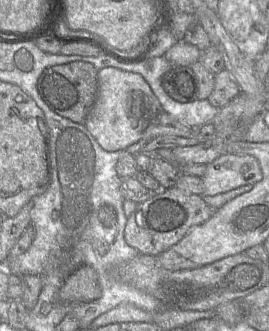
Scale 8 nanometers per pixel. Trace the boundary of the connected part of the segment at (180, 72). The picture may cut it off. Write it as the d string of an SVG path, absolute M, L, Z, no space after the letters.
M171 65L162 77L162 87L172 99L180 103L197 100L198 80L189 66Z

